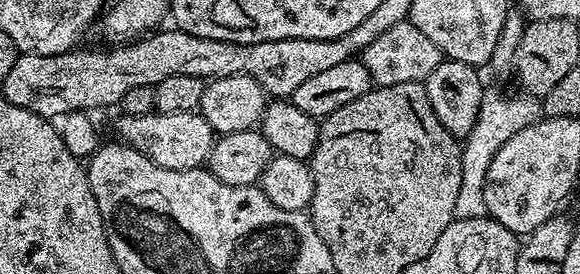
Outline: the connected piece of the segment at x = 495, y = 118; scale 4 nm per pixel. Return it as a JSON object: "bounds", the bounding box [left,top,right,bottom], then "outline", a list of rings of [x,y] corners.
{"bounds":[456,89,544,218],"outline":[[[488,89],[483,95],[483,103],[477,112],[477,124],[473,124],[473,128],[462,143],[461,189],[457,191],[456,218],[482,218],[487,214],[485,176],[489,172],[489,164],[493,164],[497,148],[501,148],[501,144],[505,144],[509,136],[517,136],[521,128],[529,128],[529,124],[544,117],[543,103],[536,95],[518,93],[502,94],[499,90]]]}

